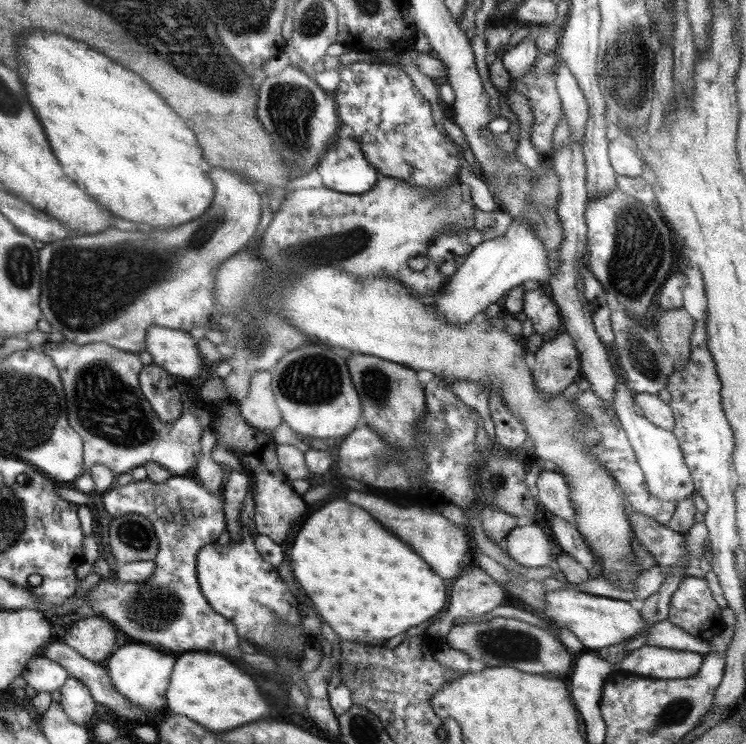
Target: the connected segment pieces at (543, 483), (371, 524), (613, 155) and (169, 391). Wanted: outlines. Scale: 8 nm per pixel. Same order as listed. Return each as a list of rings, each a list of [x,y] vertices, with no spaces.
[[[539,460],[539,474],[536,479],[537,488],[533,492],[537,504],[543,506],[548,514],[559,516],[574,524],[573,508],[569,500],[569,487],[563,477]]]
[[[333,500],[305,518],[289,548],[289,564],[295,580],[299,582],[307,598],[313,602],[317,614],[323,618],[325,624],[331,626],[331,630],[341,640],[347,642],[379,644],[405,632],[411,626],[429,620],[445,604],[443,580],[435,576],[417,554],[413,554],[407,546],[403,546],[365,510],[347,502],[343,502],[341,506],[341,500]]]
[[[623,135],[609,141],[608,159],[611,168],[619,176],[633,178],[646,174],[644,162]]]
[[[151,362],[142,365],[137,373],[137,380],[141,394],[147,399],[159,420],[172,423],[179,416],[182,407],[181,394],[175,388],[173,376]]]

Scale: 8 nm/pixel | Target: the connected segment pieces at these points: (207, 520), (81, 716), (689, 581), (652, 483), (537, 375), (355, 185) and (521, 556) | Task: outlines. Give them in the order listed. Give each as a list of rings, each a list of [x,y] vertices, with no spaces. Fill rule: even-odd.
[[[181,475],[169,476],[160,483],[145,478],[113,486],[100,499],[103,510],[112,517],[133,513],[149,520],[158,541],[155,568],[147,582],[125,584],[114,578],[100,579],[84,597],[74,599],[71,595],[61,606],[55,606],[56,616],[86,604],[98,617],[108,620],[117,633],[121,632],[121,640],[127,636],[163,654],[202,652],[241,656],[236,628],[207,604],[195,576],[197,553],[205,545],[216,543],[226,528],[220,495]]]
[[[68,677],[60,687],[60,701],[58,702],[65,716],[73,724],[88,724],[95,714],[95,701],[91,693],[81,682]]]
[[[689,576],[683,578],[671,594],[667,620],[687,634],[712,643],[714,636],[725,628],[721,612],[706,581]]]
[[[616,378],[612,396],[613,412],[620,422],[621,428],[626,432],[626,437],[633,449],[637,464],[642,470],[648,491],[658,499],[675,502],[693,494],[694,486],[674,434],[662,428],[658,429],[643,415],[635,414],[633,395],[633,390],[628,387],[627,379]]]
[[[560,329],[554,338],[542,342],[533,354],[532,377],[544,397],[552,397],[580,378],[579,351],[571,337]]]
[[[336,137],[315,168],[322,186],[340,194],[364,194],[377,182],[378,172],[367,162],[363,151],[359,150],[359,143],[353,139],[342,140]]]
[[[521,523],[512,528],[505,536],[505,554],[521,567],[541,568],[555,567],[553,563],[551,542],[538,524]]]

